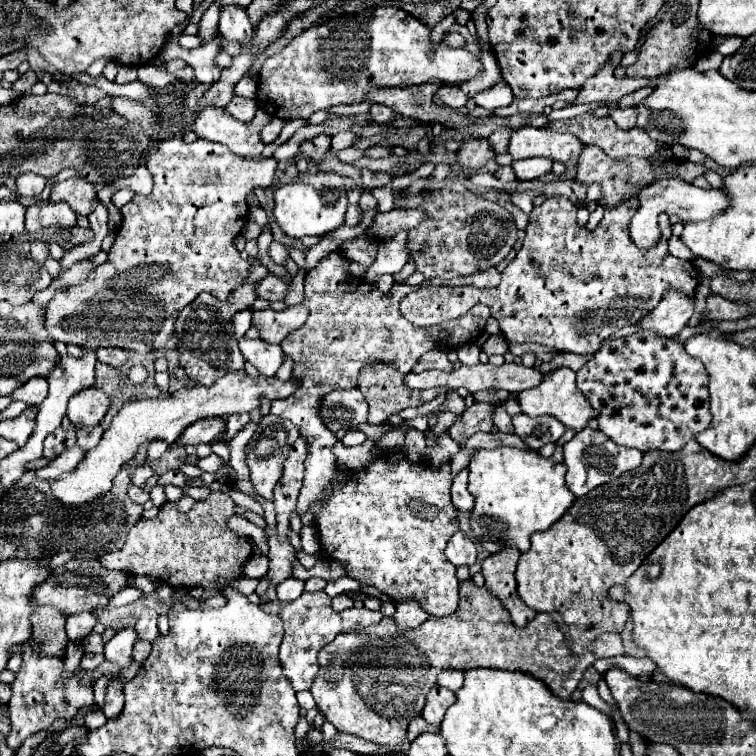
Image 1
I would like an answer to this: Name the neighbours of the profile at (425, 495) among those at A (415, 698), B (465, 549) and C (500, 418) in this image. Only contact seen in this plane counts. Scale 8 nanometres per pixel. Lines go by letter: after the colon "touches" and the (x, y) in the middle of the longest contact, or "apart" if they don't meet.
A: touches (456, 609)
B: touches (445, 548)
C: apart

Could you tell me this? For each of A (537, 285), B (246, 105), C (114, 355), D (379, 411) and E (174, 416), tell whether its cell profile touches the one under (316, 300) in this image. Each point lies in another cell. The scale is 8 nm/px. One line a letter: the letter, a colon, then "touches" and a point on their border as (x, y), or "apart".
A: touches (443, 322)
B: apart
C: apart
D: touches (376, 363)
E: touches (290, 393)

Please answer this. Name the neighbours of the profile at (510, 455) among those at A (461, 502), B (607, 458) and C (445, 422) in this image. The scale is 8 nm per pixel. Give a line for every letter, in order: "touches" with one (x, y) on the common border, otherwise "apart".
A: touches (469, 491)
B: touches (565, 482)
C: apart

